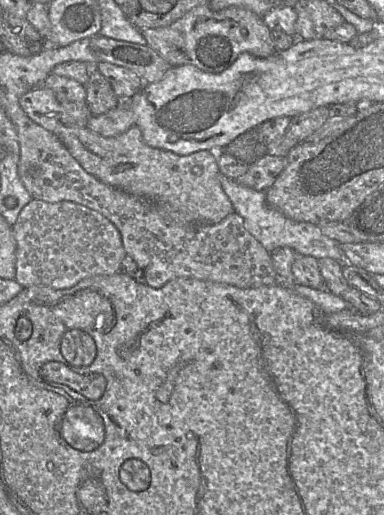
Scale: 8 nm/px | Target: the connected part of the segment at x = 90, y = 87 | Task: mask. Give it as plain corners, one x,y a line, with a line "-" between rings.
92,66
88,81
84,84
86,89
86,104
92,115
101,115
117,107
123,100
119,98
110,82

